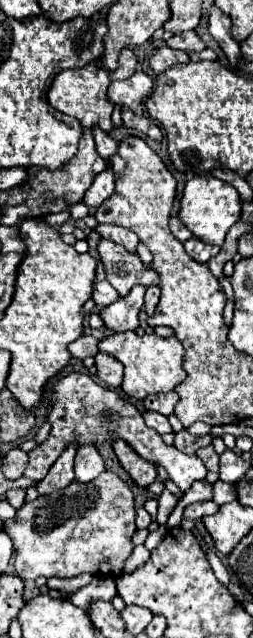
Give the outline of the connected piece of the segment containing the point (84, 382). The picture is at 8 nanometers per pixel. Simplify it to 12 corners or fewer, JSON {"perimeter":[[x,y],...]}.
{"perimeter":[[82,373],[52,391],[44,447],[26,477],[44,479],[74,439],[124,439],[188,491],[208,469],[166,445],[142,413]]}

